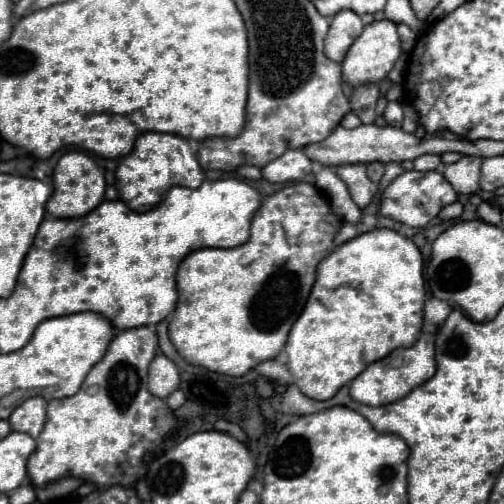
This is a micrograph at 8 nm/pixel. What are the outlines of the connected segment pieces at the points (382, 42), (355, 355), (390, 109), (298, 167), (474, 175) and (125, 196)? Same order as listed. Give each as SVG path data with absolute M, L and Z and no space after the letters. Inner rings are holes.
M391 20L371 22L363 28L361 36L349 48L349 52L347 52L347 56L341 64L343 78L351 86L367 84L367 82L381 82L389 74L389 70L395 66L399 56L401 56L401 40L399 40L399 34L397 34L397 24L391 22Z
M375 228L345 244L341 244L331 256L327 256L319 268L317 278L307 298L307 304L289 332L285 344L287 368L299 390L313 400L333 398L345 384L357 378L371 362L385 358L391 350L415 344L425 306L425 280L423 280L423 256L415 242L389 228Z
M389 102L389 106L387 106L385 112L383 112L383 118L387 120L389 126L399 128L399 126L403 124L403 110L401 110L399 102Z
M289 150L277 160L269 162L261 172L269 182L299 182L311 174L313 162L303 150Z
M463 156L459 162L443 166L441 174L457 194L469 196L479 190L479 168L481 168L481 158Z
M147 132L141 134L135 142L131 154L121 158L117 168L115 188L119 190L119 198L131 206L131 210L147 212L151 206L157 206L169 188L185 186L185 188L199 188L205 180L203 168L199 166L195 154L191 152L185 138L177 134L161 134L161 132Z

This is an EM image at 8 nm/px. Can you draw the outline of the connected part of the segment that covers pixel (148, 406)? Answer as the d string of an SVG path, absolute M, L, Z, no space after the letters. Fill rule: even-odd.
M147 326L117 332L105 356L87 374L81 390L69 398L49 402L43 434L37 438L37 448L27 462L27 470L33 486L41 488L47 482L55 482L63 476L79 476L85 478L87 482L93 482L99 490L103 490L115 484L131 486L145 474L147 468L143 466L141 458L147 452L161 450L159 442L163 442L167 432L171 432L177 426L173 412L167 408L165 400L155 398L147 390L147 368L151 360L157 356L157 350L159 350L157 332L149 330ZM127 474L129 474L129 482L121 482Z

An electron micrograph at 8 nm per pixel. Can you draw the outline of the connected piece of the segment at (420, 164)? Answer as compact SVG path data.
M425 154L425 156L419 156L413 164L415 164L415 170L427 172L427 170L439 170L443 162L441 162L441 156L437 154Z

